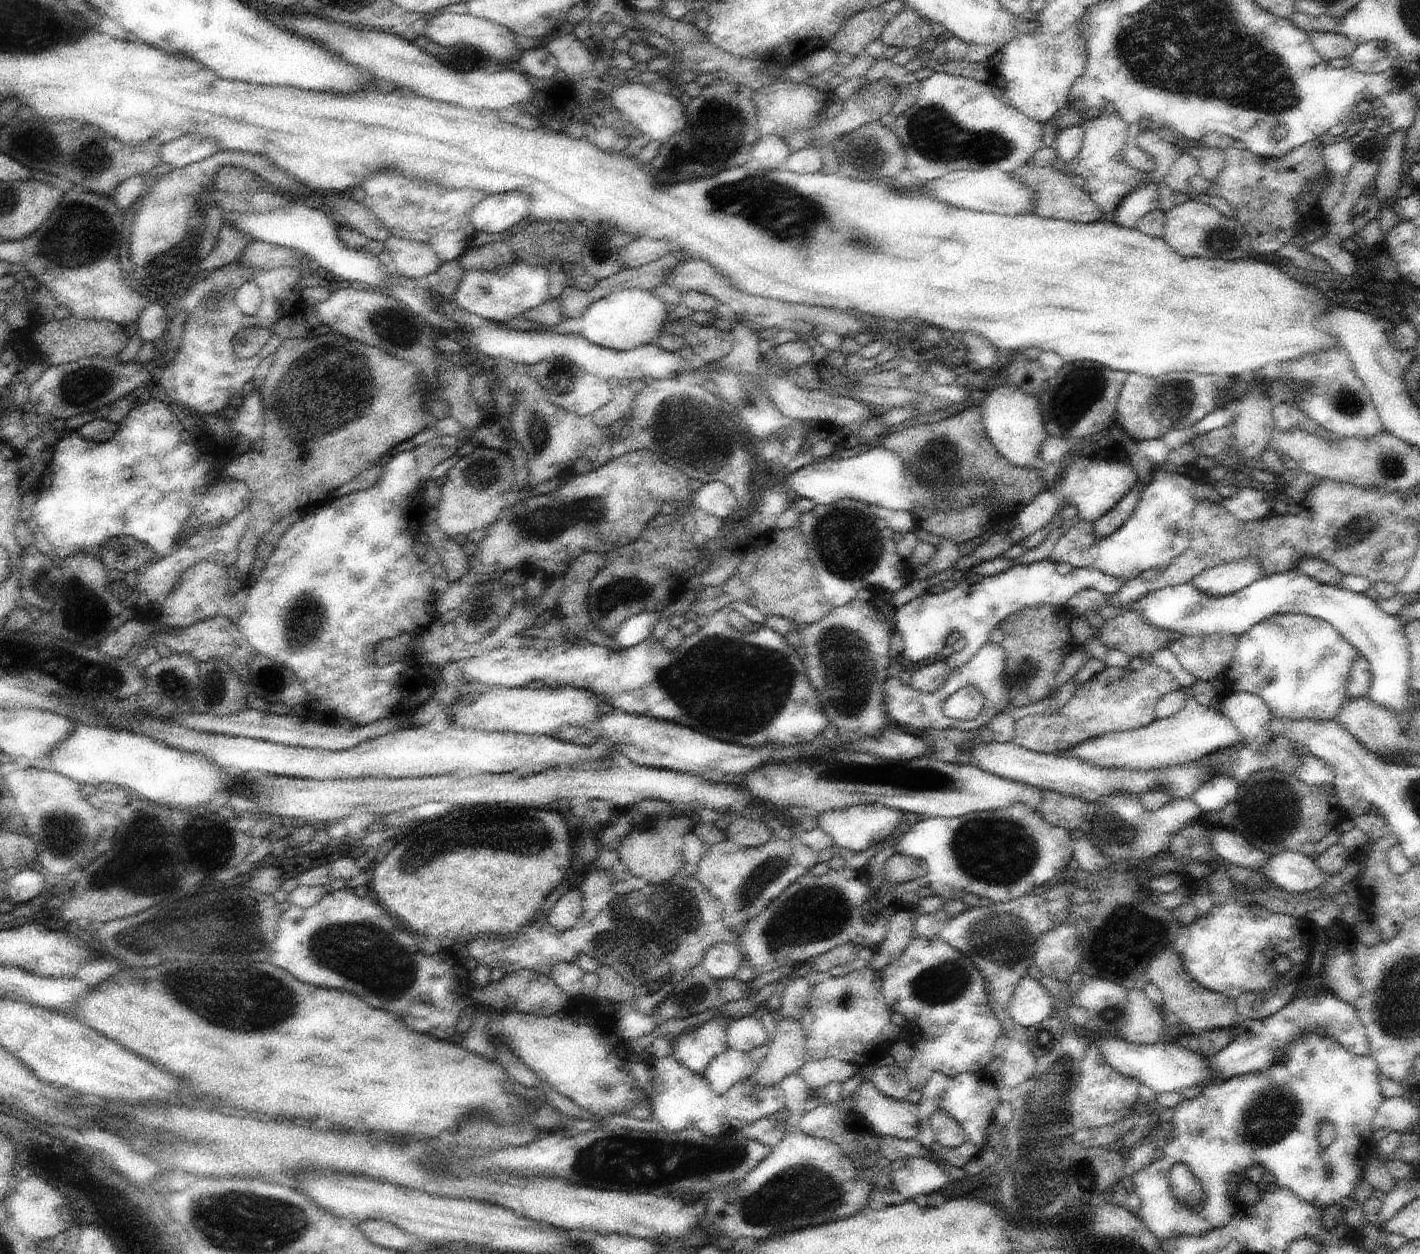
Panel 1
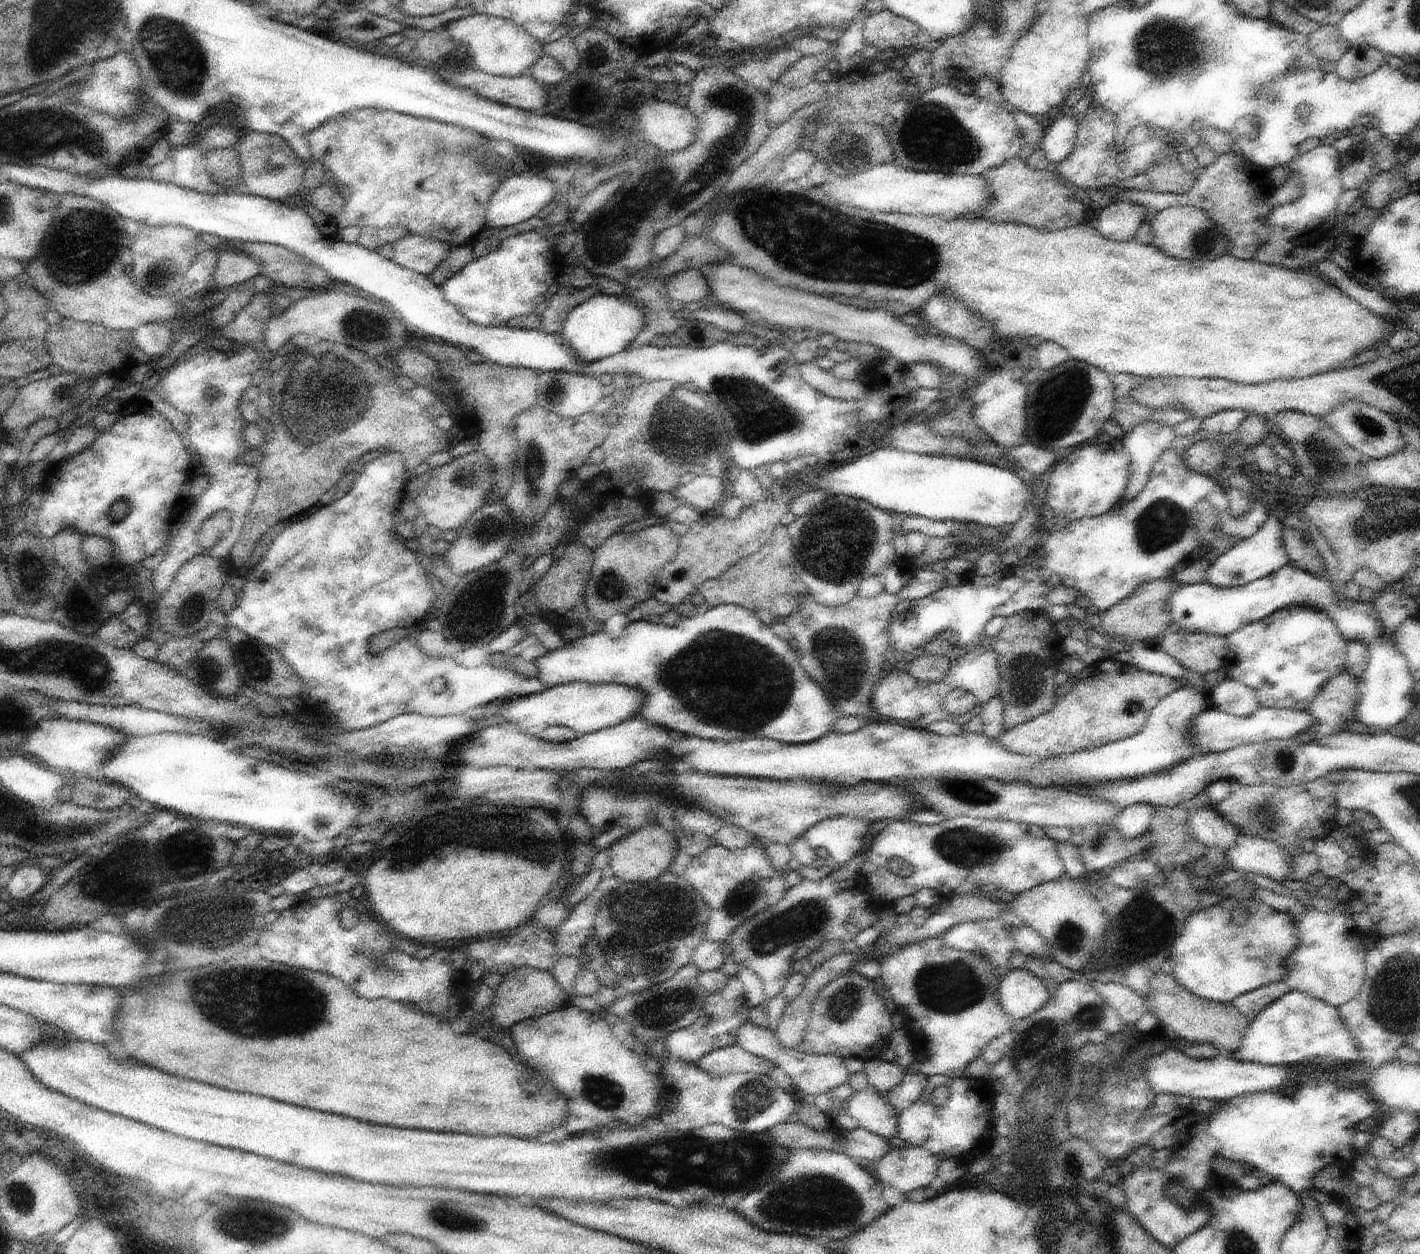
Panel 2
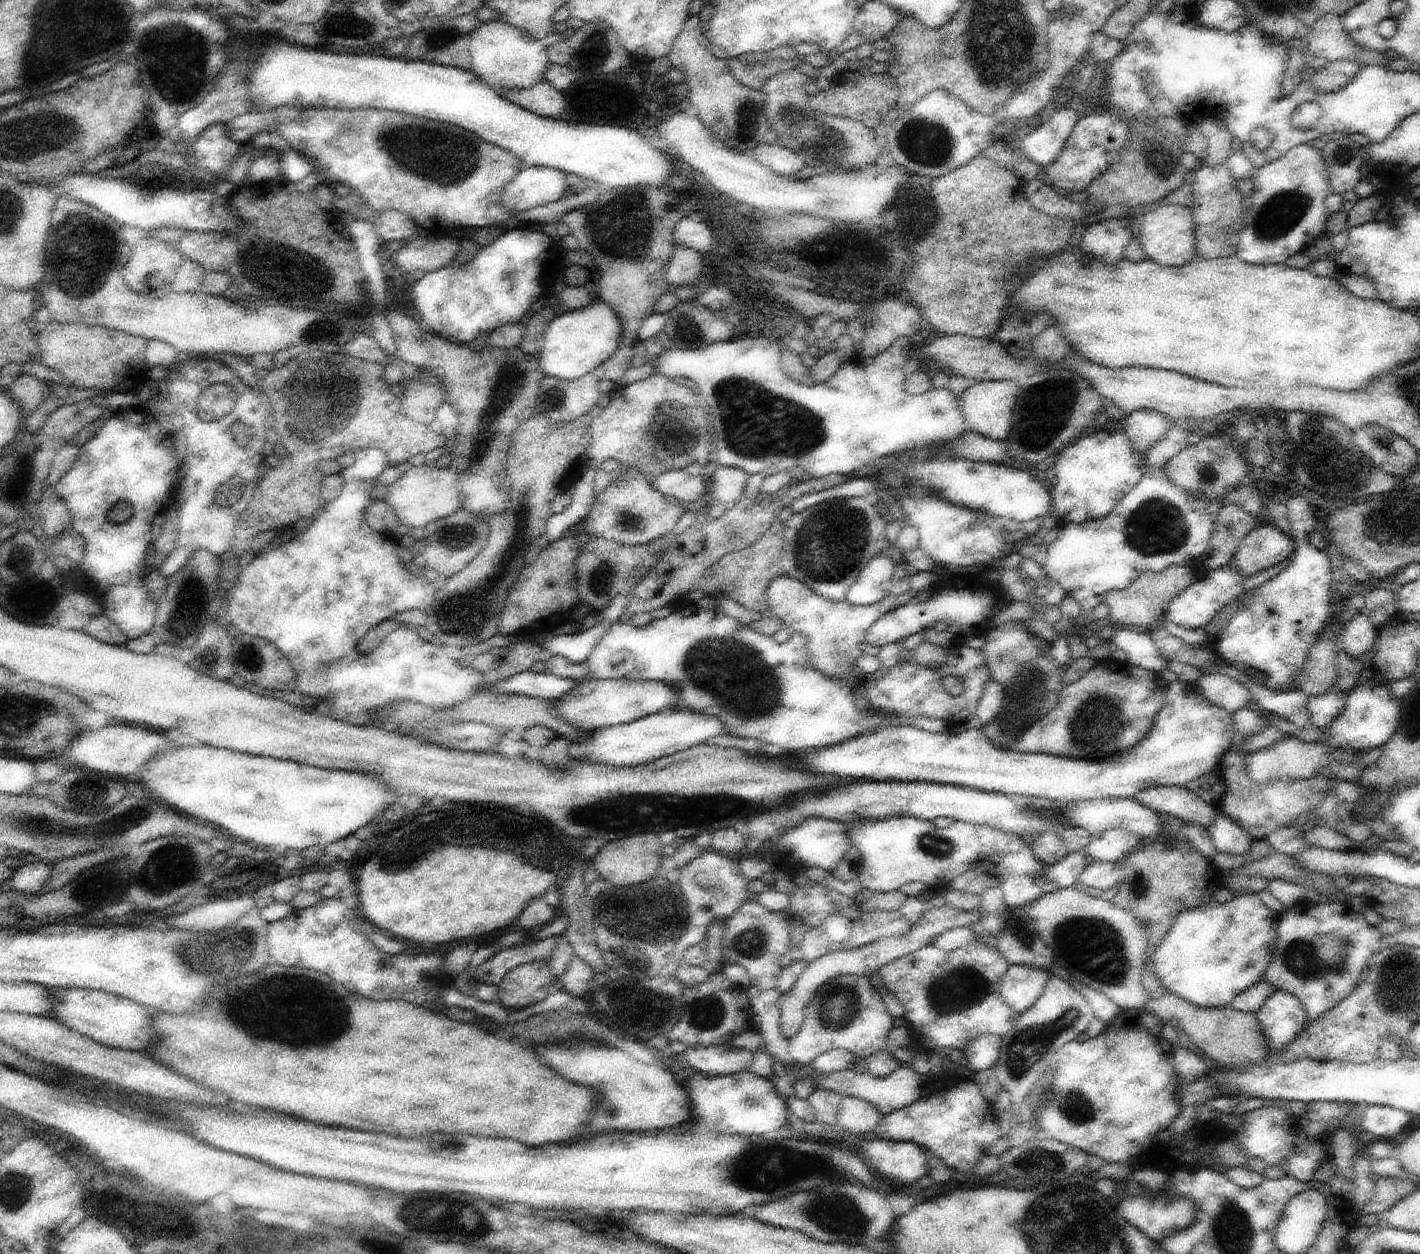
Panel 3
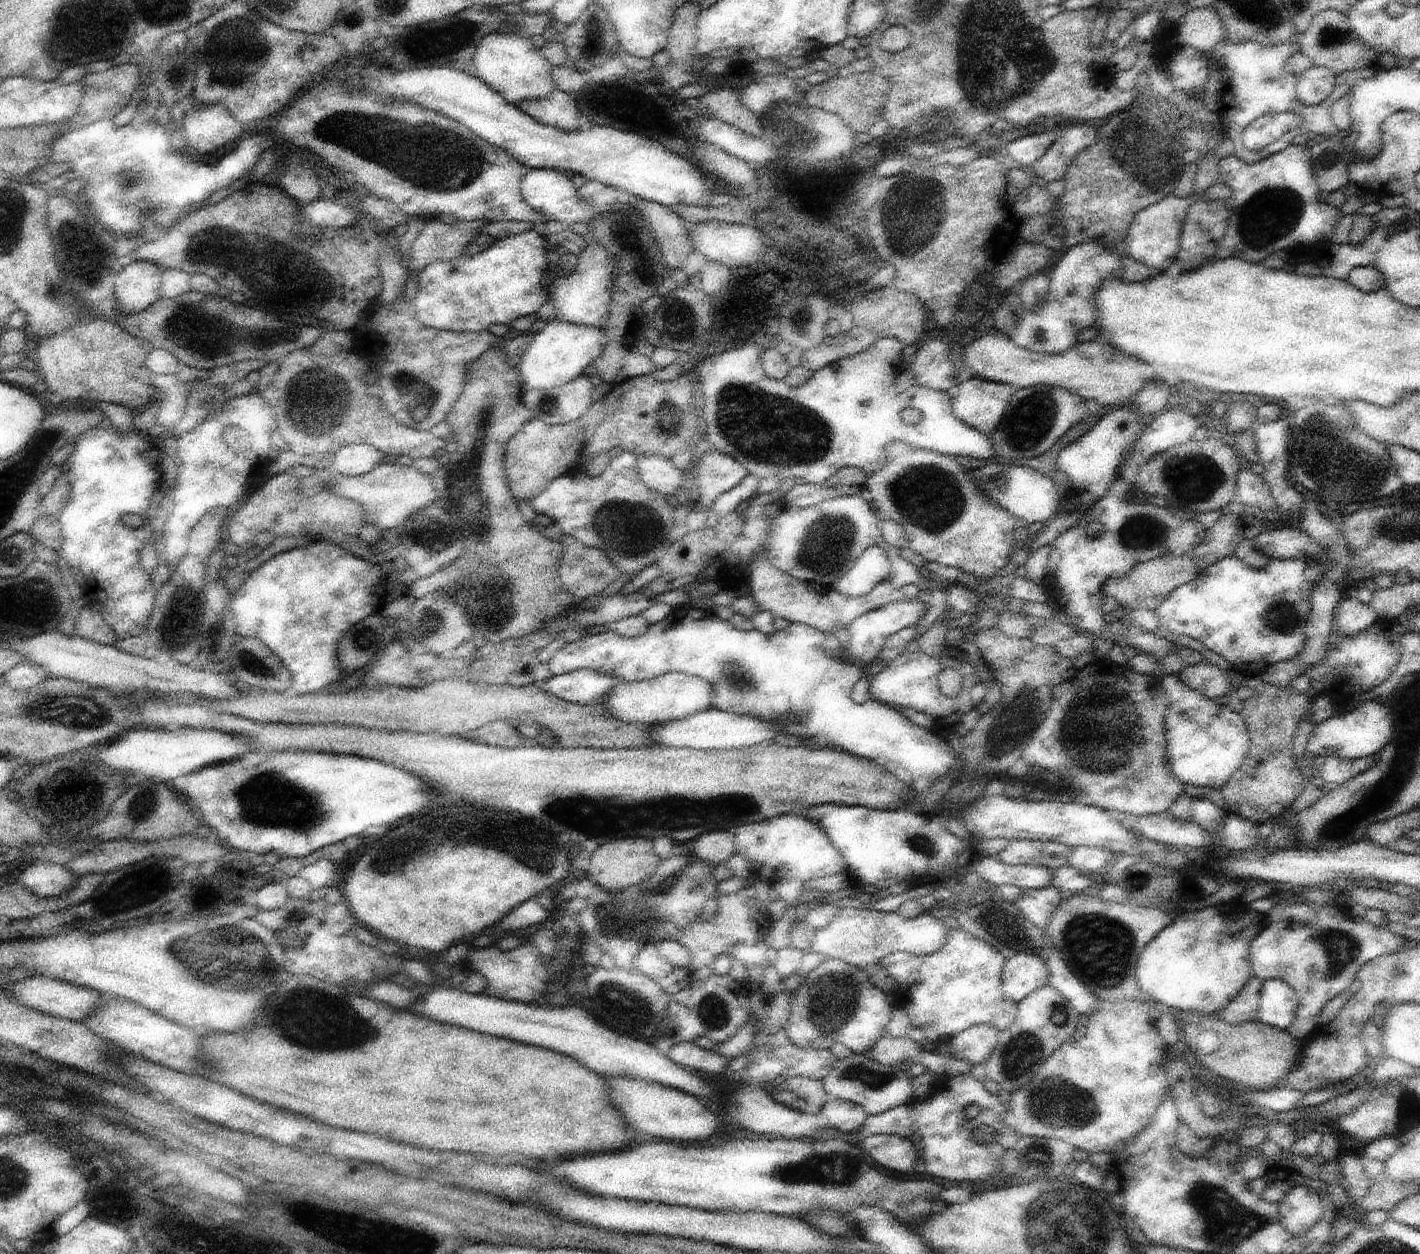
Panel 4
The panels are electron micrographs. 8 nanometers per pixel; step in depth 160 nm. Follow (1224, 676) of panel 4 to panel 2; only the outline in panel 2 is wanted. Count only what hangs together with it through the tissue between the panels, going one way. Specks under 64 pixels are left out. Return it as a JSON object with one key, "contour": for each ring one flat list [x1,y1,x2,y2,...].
{"contour":[[1228,676,1218,687,1210,690,1208,698,1212,707,1237,717,1252,716,1261,706,1257,694,1249,686]]}

